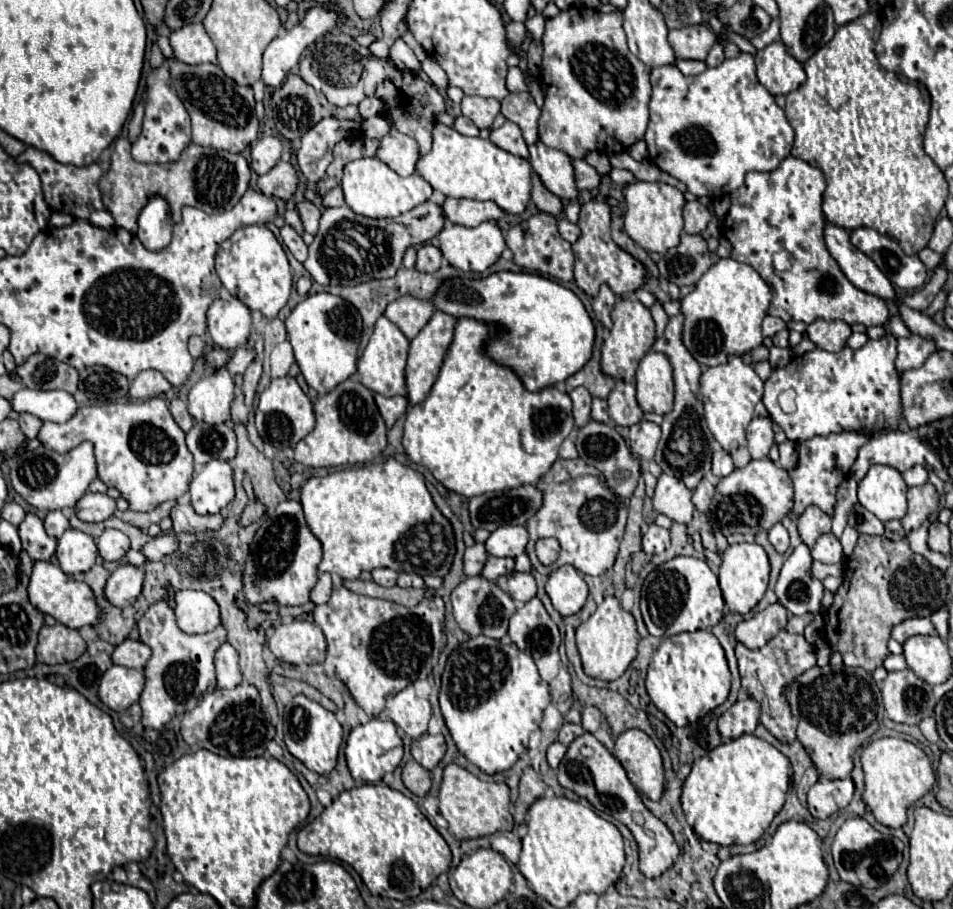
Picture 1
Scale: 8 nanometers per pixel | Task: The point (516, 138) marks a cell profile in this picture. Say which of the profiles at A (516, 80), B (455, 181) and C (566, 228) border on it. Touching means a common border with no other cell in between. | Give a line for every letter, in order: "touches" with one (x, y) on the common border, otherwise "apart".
A: apart
B: touches (507, 151)
C: apart

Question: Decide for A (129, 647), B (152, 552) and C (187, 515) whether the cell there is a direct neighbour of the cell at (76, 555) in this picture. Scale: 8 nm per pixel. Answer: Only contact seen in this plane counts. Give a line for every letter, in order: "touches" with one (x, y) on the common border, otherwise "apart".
A: apart
B: apart
C: apart

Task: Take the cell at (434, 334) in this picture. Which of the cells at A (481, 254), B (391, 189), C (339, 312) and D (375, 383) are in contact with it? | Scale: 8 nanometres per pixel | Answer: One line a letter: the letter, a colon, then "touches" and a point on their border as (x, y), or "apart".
A: apart
B: apart
C: apart
D: touches (405, 368)

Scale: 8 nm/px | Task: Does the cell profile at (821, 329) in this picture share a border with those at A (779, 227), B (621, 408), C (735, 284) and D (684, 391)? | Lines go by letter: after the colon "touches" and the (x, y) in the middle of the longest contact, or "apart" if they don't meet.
A: touches (830, 321)
B: apart
C: apart
D: apart

